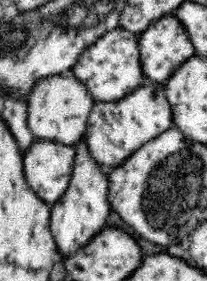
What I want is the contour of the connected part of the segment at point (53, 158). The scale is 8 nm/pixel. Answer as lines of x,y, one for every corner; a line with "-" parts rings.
54,141
32,143
24,154
24,175
31,189
49,204
64,196
73,174
76,146

